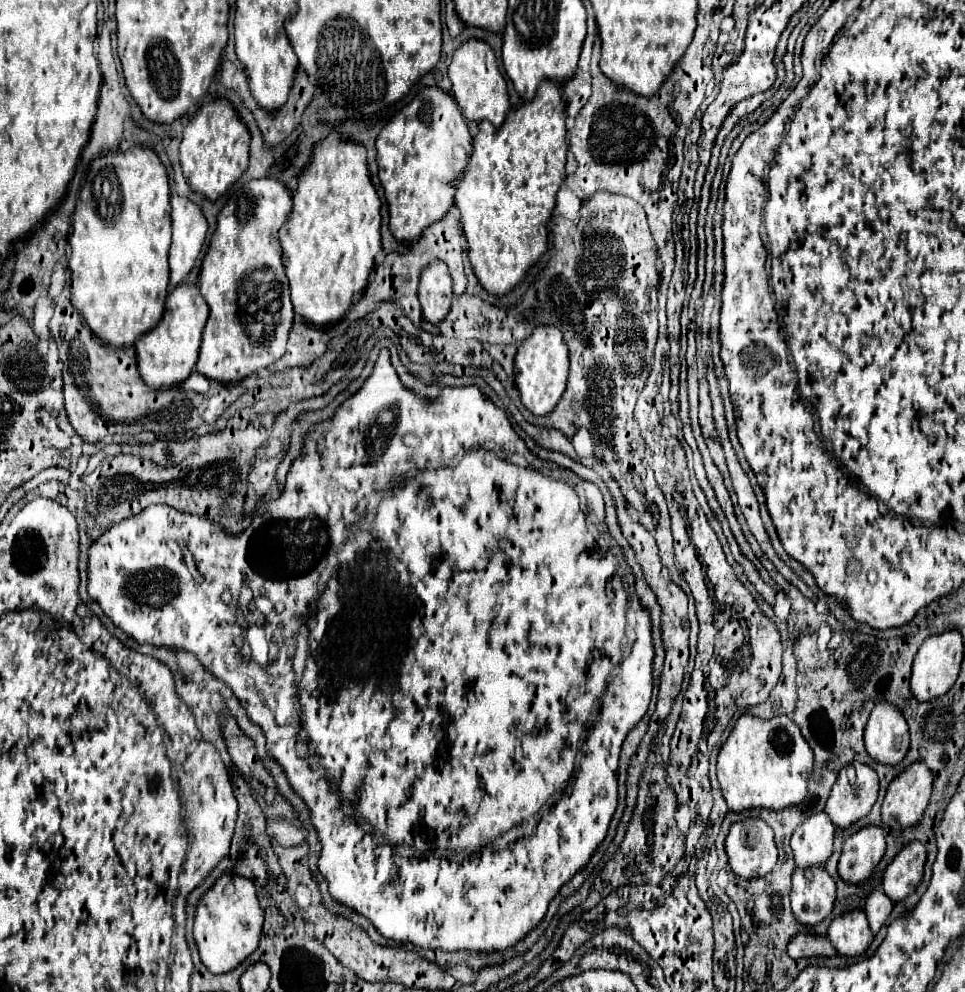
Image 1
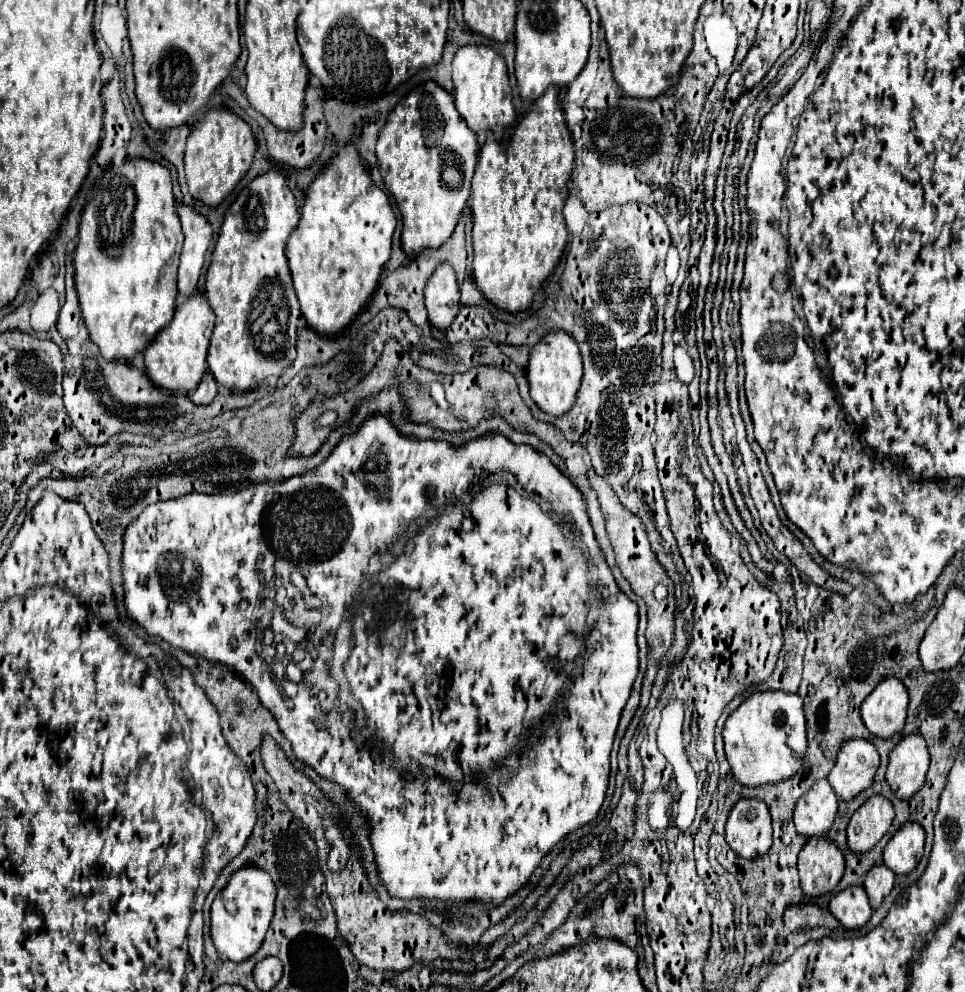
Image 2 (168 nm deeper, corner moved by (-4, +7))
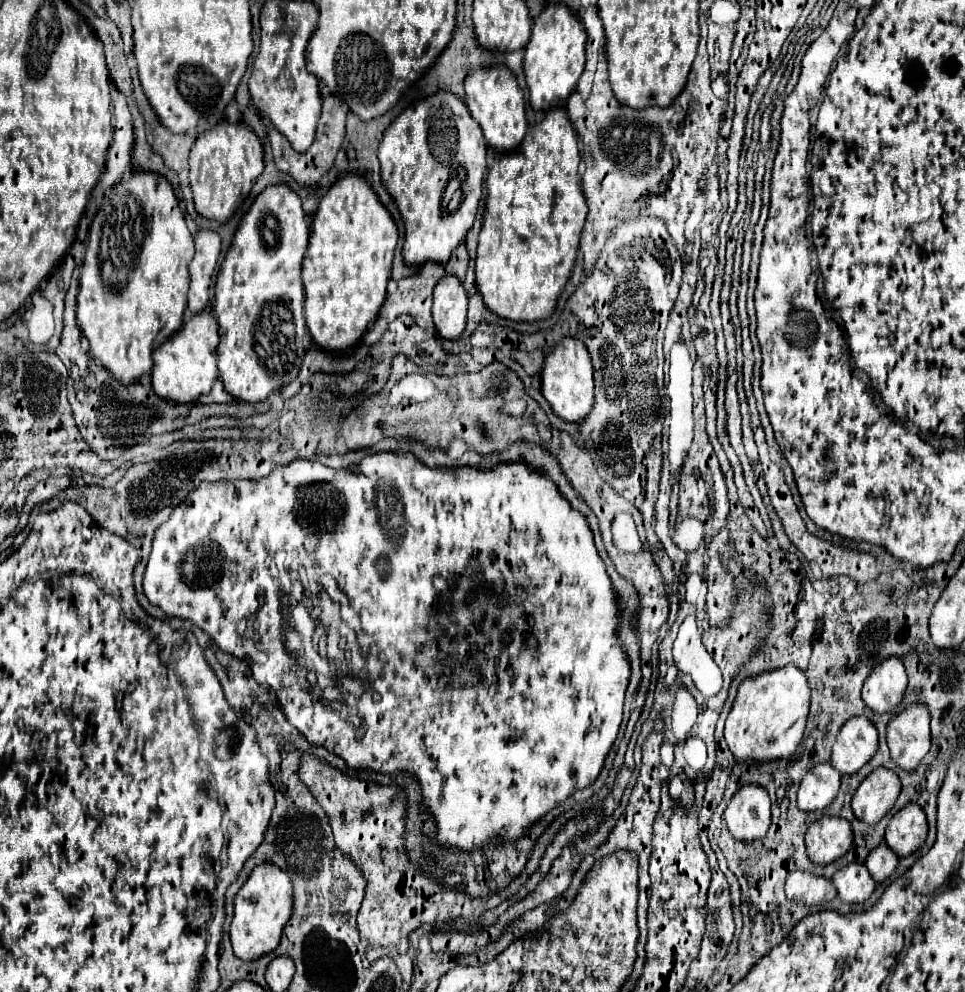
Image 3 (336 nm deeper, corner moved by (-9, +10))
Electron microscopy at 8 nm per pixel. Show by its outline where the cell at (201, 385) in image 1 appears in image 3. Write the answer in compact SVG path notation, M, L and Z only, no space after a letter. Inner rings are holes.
M216 379L216 381L214 381L212 391L210 391L208 395L202 395L198 401L200 401L200 403L204 403L204 405L208 405L208 403L232 403L232 401L234 401L234 397L232 397L230 393L226 393L226 391L224 391L222 381L220 381L220 379Z

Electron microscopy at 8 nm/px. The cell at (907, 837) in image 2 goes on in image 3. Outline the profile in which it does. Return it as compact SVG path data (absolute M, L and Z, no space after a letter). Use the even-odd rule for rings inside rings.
M908 803L890 819L884 839L898 857L906 857L924 845L926 833L926 813L920 805Z

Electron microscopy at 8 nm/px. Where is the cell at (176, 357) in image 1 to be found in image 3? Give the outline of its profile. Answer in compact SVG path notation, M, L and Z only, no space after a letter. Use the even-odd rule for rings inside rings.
M202 311L194 315L184 327L170 337L164 345L154 351L154 367L152 367L152 389L158 397L174 401L174 403L194 403L200 395L210 393L212 383L218 379L218 323L208 313Z

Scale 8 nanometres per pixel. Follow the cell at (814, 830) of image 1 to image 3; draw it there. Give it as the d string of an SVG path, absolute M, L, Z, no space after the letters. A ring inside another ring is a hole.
M820 763L800 783L798 807L802 811L824 809L840 789L840 773L830 763Z

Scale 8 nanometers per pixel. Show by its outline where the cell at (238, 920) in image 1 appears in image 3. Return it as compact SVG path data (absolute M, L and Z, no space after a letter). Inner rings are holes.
M262 863L254 867L248 881L242 885L242 889L236 895L234 901L234 919L230 925L230 939L236 957L250 961L260 959L262 955L272 953L282 937L282 931L286 923L292 917L292 881L286 871L278 869L272 863Z

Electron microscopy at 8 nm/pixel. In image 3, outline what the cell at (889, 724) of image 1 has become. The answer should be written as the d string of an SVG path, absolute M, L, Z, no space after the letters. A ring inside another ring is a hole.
M896 655L888 657L870 671L870 677L862 687L862 699L876 713L892 711L900 703L906 683L908 679L902 659Z

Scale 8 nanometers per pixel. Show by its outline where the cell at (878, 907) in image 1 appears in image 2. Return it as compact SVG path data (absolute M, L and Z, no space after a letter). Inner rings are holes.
M873 866L869 870L863 888L865 888L867 896L869 896L869 902L871 902L873 910L881 908L883 900L893 890L893 882L895 882L895 874L889 868L885 868L885 866Z

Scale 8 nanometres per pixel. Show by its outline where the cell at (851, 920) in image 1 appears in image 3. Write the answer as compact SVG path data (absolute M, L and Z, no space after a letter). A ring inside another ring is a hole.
M858 861L838 869L832 875L832 883L838 889L840 899L846 901L846 903L862 903L864 899L870 897L870 893L876 887L876 883L870 877L866 865L858 863Z

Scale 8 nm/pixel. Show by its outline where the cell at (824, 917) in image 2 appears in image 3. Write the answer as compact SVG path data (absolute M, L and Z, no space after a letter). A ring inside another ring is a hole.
M794 871L786 879L786 897L796 903L816 905L832 901L836 897L836 889L826 877L812 875L808 871Z

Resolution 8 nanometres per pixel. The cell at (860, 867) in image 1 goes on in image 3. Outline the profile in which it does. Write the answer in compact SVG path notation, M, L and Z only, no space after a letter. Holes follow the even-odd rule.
M876 767L856 789L852 809L864 823L878 823L896 803L900 793L900 779L888 767Z

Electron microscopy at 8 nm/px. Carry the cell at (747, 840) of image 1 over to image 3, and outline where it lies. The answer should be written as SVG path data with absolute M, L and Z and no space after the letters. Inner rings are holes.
M742 785L724 811L728 831L738 841L762 839L770 827L770 797L760 785Z

